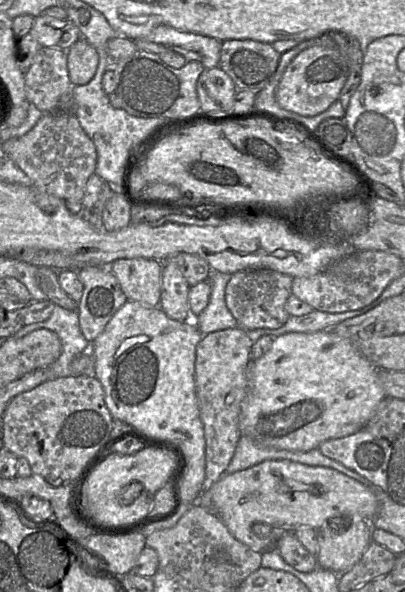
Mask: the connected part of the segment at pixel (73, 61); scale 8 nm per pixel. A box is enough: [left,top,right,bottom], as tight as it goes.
[67,37,98,86]

